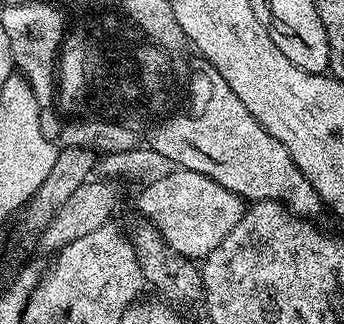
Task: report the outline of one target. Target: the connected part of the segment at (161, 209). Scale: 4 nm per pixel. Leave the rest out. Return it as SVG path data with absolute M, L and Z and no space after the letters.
M169 170L163 176L149 179L144 186L140 192L140 212L144 220L160 232L178 255L193 262L203 261L213 252L218 242L238 226L246 211L246 201L242 197L194 170Z

